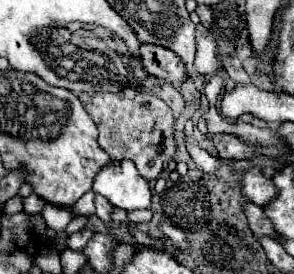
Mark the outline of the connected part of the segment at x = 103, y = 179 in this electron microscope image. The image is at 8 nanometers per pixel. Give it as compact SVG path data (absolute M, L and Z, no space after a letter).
M129 159L111 161L105 165L95 177L93 191L109 199L113 207L125 211L149 209L151 205L149 183L135 171L135 165Z

